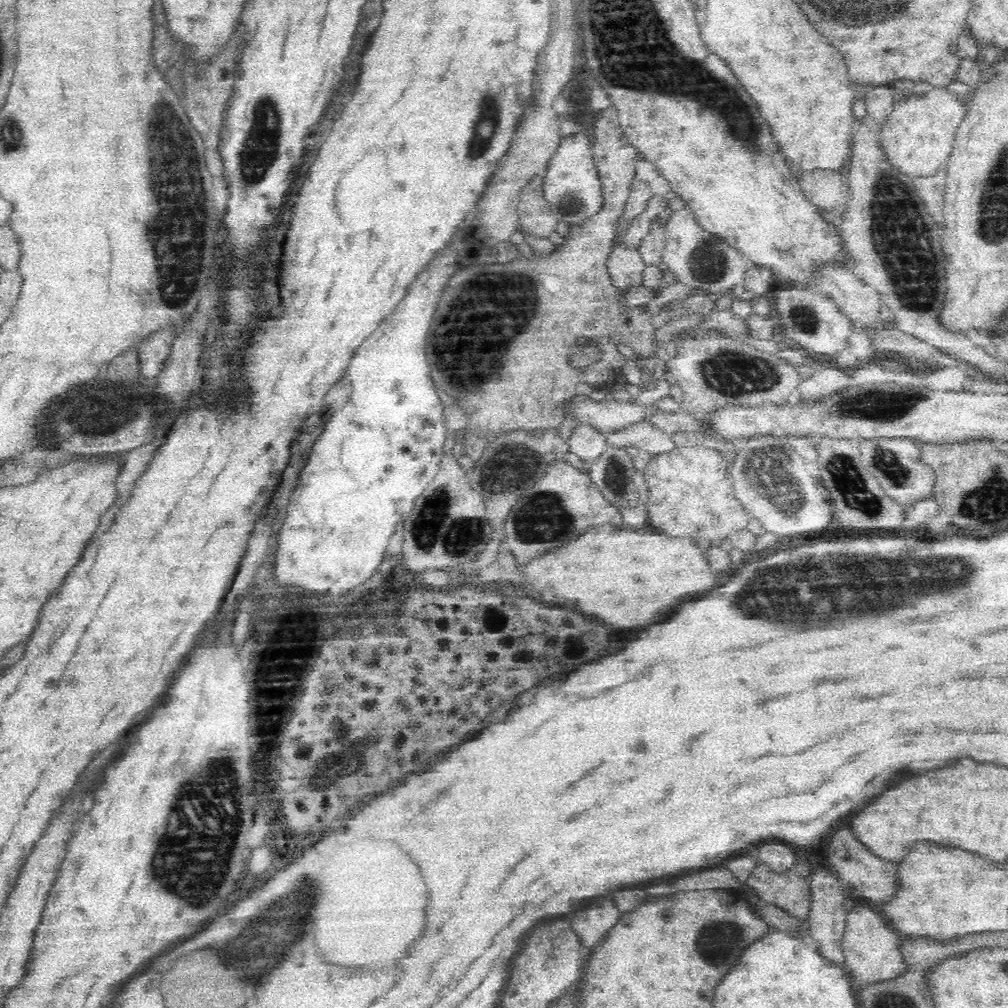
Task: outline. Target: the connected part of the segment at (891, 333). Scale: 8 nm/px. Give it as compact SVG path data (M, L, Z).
M882 322L882 324L876 324L874 328L866 327L864 332L870 336L872 344L876 344L880 348L886 348L886 350L892 350L892 352L898 352L902 358L906 358L912 364L920 364L920 362L924 366L952 366L952 364L958 364L954 358L944 356L938 348L932 348L930 344L922 342L920 338L898 330L894 324L884 326L884 322Z

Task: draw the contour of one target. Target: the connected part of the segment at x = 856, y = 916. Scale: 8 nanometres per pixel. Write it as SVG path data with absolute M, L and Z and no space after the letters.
M857 905L846 913L845 932L841 942L845 956L845 970L849 977L854 977L866 988L868 984L880 980L892 980L906 972L903 958L899 951L901 937L890 928L884 916L873 906Z

